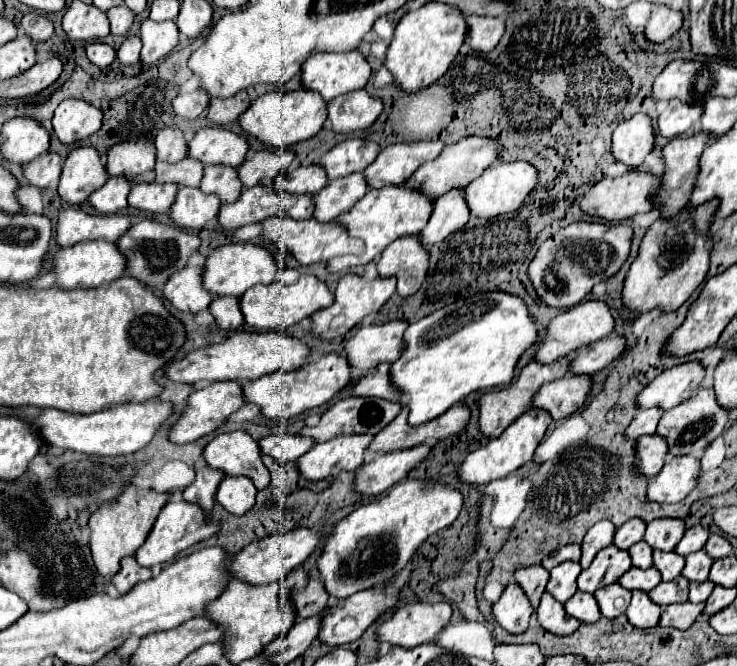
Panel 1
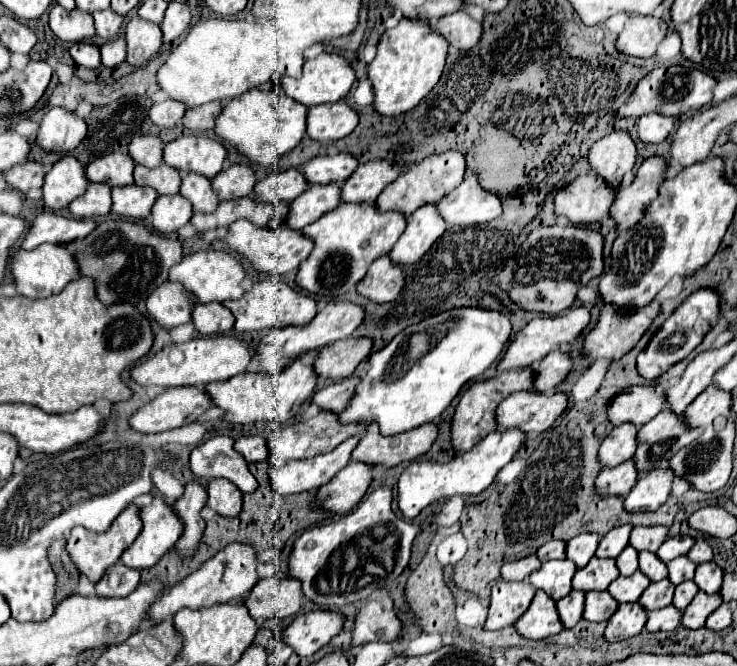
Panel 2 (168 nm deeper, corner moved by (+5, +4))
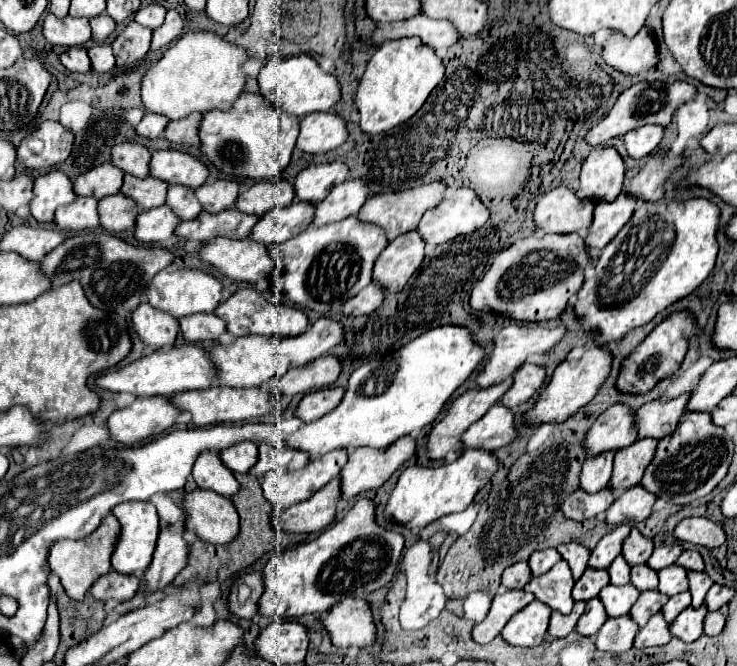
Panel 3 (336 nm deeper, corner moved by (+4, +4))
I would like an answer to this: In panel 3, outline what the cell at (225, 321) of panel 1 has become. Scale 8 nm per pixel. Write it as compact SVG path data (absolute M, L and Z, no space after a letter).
M197 313L179 319L179 329L187 343L215 341L225 333L225 321L213 313Z

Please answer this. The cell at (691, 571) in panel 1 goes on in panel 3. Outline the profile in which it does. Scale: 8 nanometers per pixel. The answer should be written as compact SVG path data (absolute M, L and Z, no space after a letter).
M671 565L671 567L659 569L657 575L659 575L659 587L657 587L659 593L673 597L677 593L687 591L687 571L683 567Z

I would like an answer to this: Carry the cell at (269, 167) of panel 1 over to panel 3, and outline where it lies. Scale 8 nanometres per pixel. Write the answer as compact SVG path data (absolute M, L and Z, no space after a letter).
M217 179L195 189L195 197L201 203L203 211L219 213L235 205L235 197L239 195L239 183L231 179Z

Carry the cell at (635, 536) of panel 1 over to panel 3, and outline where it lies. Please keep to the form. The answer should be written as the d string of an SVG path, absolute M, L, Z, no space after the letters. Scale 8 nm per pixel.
M627 523L615 527L613 531L609 531L599 543L597 547L591 551L591 559L589 559L589 567L593 569L607 569L607 565L611 565L611 561L619 555L623 537L627 537L627 533L631 531L631 527Z

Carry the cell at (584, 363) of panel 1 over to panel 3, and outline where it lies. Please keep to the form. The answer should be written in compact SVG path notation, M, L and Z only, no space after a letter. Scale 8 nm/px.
M523 363L511 377L513 385L507 389L507 393L501 397L499 403L509 409L515 409L525 401L529 401L537 393L537 389L541 389L545 381L545 369L533 363Z

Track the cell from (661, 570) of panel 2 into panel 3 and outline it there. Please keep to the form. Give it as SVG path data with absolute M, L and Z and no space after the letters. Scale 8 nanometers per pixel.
M635 565L631 569L631 583L639 591L647 589L657 589L657 573L653 569L647 569L647 565Z

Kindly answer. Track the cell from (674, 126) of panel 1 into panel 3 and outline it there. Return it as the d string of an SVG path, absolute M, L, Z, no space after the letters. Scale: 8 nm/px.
M645 125L645 127L639 127L631 133L625 133L623 135L623 145L625 145L625 151L627 151L629 157L643 159L659 147L661 139L663 139L663 127Z

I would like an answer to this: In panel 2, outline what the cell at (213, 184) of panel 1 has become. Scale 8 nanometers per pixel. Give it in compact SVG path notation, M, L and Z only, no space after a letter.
M186 173L182 177L180 195L186 197L188 201L192 201L194 211L206 211L206 213L210 213L220 203L218 193L210 185L210 179L202 177L198 173Z

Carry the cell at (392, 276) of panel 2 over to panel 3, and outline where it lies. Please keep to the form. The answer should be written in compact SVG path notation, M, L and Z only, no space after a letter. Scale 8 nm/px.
M369 283L359 295L355 295L351 301L347 301L341 309L343 315L351 315L351 317L359 317L359 315L369 315L373 313L381 303L383 303L383 289L379 289L379 285Z

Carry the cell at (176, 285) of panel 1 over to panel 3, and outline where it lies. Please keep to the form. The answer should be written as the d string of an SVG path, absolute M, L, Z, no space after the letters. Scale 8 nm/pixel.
M139 305L131 315L133 331L139 339L151 349L169 349L175 343L179 333L179 321L175 317L167 317L167 313L159 313L151 309L151 305Z

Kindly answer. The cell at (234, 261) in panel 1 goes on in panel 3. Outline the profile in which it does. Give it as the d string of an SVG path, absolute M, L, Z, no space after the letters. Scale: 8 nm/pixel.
M163 269L143 291L143 301L177 319L191 313L213 313L221 301L221 283L213 275L195 269Z

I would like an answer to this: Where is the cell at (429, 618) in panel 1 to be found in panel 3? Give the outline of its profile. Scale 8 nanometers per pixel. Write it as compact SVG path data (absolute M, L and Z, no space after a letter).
M345 597L333 605L327 615L319 617L319 623L329 633L335 647L365 647L375 639L375 625L367 601Z

